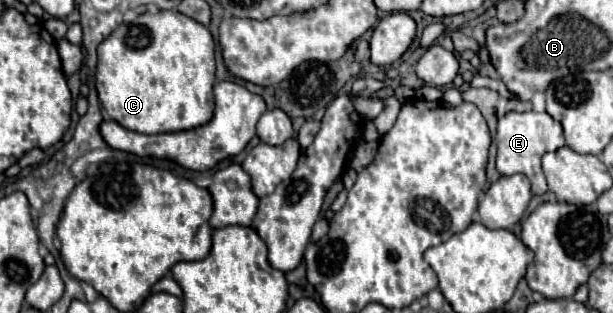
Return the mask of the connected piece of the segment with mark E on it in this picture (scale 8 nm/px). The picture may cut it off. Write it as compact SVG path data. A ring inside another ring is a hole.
M506 113L502 119L498 119L498 131L496 131L496 169L500 175L514 175L524 173L532 183L532 195L546 193L546 179L540 167L540 159L548 151L556 151L564 147L564 133L562 125L554 121L548 113Z

